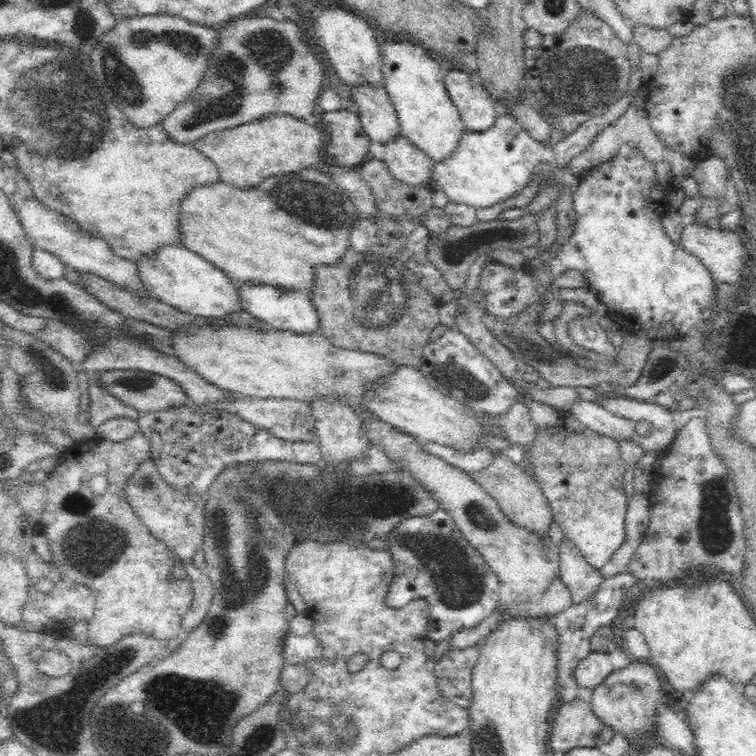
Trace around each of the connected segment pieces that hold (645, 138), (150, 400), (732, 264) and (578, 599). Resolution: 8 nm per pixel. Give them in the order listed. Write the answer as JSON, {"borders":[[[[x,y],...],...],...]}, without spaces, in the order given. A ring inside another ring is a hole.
{"borders":[[[[646,84],[644,86],[644,90],[642,90],[642,94],[640,94],[640,98],[636,98],[634,100],[634,106],[630,106],[630,108],[626,108],[626,112],[624,112],[624,116],[620,116],[612,126],[608,126],[598,138],[594,138],[592,142],[592,146],[586,150],[582,150],[580,152],[580,156],[576,156],[576,158],[572,158],[570,160],[570,164],[568,164],[568,168],[566,170],[570,170],[570,172],[574,172],[574,174],[582,174],[582,172],[586,172],[588,168],[592,168],[592,166],[598,166],[598,164],[602,164],[602,162],[606,162],[610,156],[614,156],[618,150],[620,150],[620,146],[624,144],[624,142],[632,142],[632,144],[636,144],[638,148],[640,148],[640,152],[650,160],[650,162],[654,162],[654,164],[658,164],[660,160],[664,160],[664,162],[668,162],[670,164],[670,170],[672,170],[672,176],[678,176],[678,174],[686,174],[686,172],[694,172],[694,166],[696,166],[696,160],[692,160],[692,158],[688,158],[688,156],[684,156],[682,152],[674,152],[674,150],[668,150],[664,144],[662,144],[662,140],[652,132],[652,128],[650,128],[650,122],[648,122],[648,112],[646,112],[646,98],[648,98],[648,94],[652,92],[652,86],[650,84]]],[[[102,370],[102,372],[96,372],[100,374],[100,380],[104,384],[104,388],[108,392],[112,392],[116,398],[120,398],[124,404],[128,404],[130,408],[136,408],[138,412],[158,412],[158,410],[172,410],[174,406],[180,406],[180,404],[188,404],[190,396],[188,392],[176,384],[176,380],[170,380],[168,376],[160,376],[156,372],[144,372],[144,370]]],[[[686,224],[682,230],[682,244],[680,246],[684,248],[686,254],[700,260],[708,268],[708,272],[712,274],[712,278],[716,282],[740,284],[746,266],[752,266],[750,254],[746,252],[746,244],[736,234],[736,230],[720,230],[720,228],[708,226],[708,224]]],[[[564,540],[564,544],[560,544],[558,572],[560,572],[560,580],[570,588],[572,606],[590,600],[600,590],[600,584],[606,580],[600,570],[592,568],[586,562],[580,548],[576,548],[572,540]]]]}

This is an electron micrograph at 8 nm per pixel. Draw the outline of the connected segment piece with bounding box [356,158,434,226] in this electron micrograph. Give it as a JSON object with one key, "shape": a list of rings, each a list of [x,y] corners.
{"shape":[[[368,158],[360,168],[356,168],[358,174],[364,178],[366,186],[370,188],[376,206],[380,208],[380,214],[384,214],[386,220],[400,224],[400,218],[408,216],[410,222],[418,222],[418,224],[426,224],[426,216],[428,212],[434,208],[434,190],[432,188],[420,188],[420,186],[408,186],[404,182],[400,182],[400,178],[394,178],[388,170],[388,166],[382,160],[372,160]]]}

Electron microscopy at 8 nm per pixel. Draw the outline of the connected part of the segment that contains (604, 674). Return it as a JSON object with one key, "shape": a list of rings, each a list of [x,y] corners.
{"shape":[[[592,652],[576,666],[574,680],[578,682],[580,688],[594,690],[614,672],[616,672],[616,668],[610,662],[610,652]]]}

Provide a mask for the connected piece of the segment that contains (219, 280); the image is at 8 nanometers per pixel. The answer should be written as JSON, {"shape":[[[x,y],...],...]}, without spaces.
{"shape":[[[168,246],[152,256],[142,258],[138,268],[140,280],[144,280],[146,290],[150,292],[148,296],[176,306],[182,312],[188,312],[192,316],[202,316],[202,318],[224,318],[226,314],[234,314],[242,310],[240,306],[240,296],[238,296],[238,282],[230,276],[226,276],[220,268],[214,268],[208,264],[208,260],[196,256],[196,252],[188,248],[178,248],[178,246]]]}

